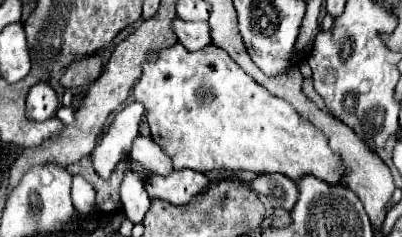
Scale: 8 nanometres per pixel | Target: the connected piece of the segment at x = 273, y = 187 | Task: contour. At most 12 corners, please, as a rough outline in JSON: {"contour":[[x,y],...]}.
{"contour":[[258,175],[248,185],[286,211],[298,187],[284,175]]}

